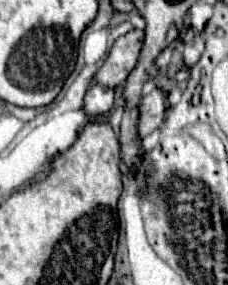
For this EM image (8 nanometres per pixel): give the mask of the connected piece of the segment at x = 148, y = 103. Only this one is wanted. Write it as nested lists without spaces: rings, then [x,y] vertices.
[[[158,86],[152,88],[152,92],[148,92],[142,98],[140,104],[140,138],[144,138],[146,134],[150,134],[152,130],[156,130],[166,114],[168,114],[168,106],[166,106],[166,92]]]

